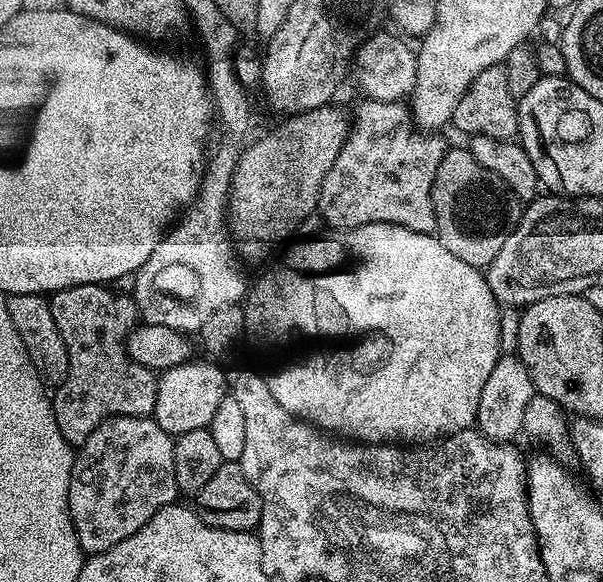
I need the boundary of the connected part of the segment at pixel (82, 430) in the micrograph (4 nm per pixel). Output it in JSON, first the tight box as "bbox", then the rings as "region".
{"bbox":[49,284,156,446],"region":[[[82,284],[56,292],[49,300],[53,321],[56,322],[68,351],[68,374],[58,385],[59,393],[53,396],[53,411],[61,434],[72,446],[82,446],[104,420],[109,420],[113,416],[150,417],[155,411],[156,373],[139,365],[130,357],[127,352],[127,342],[119,340],[117,344],[119,352],[115,348],[117,336],[127,338],[140,323],[139,310],[130,295],[122,296],[119,292],[110,292],[111,290],[110,287],[101,284]]]}

